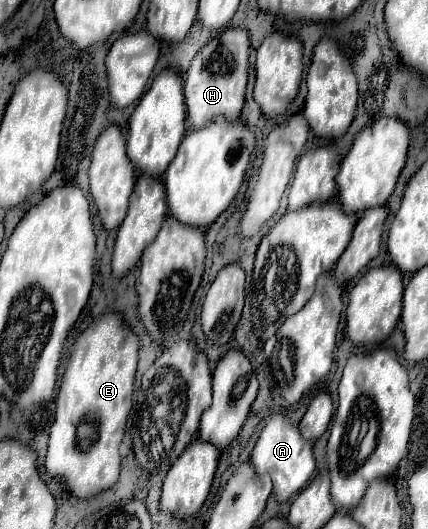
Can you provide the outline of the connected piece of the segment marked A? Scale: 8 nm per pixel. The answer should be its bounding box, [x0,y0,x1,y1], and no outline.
[251,415,315,503]

